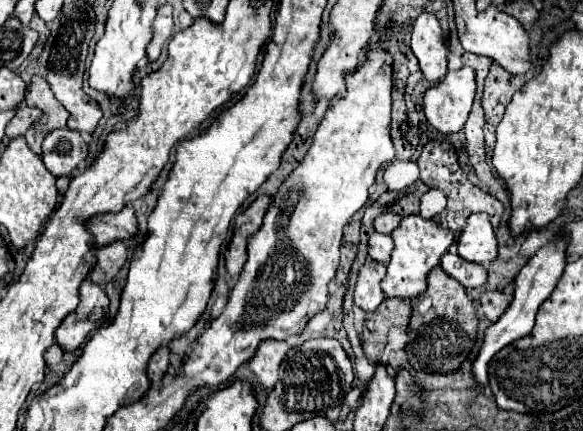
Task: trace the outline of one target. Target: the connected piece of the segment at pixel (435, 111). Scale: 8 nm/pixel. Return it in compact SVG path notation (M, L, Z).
M470 66L448 70L442 82L424 92L426 120L444 134L462 130L472 108L474 92L476 80Z

